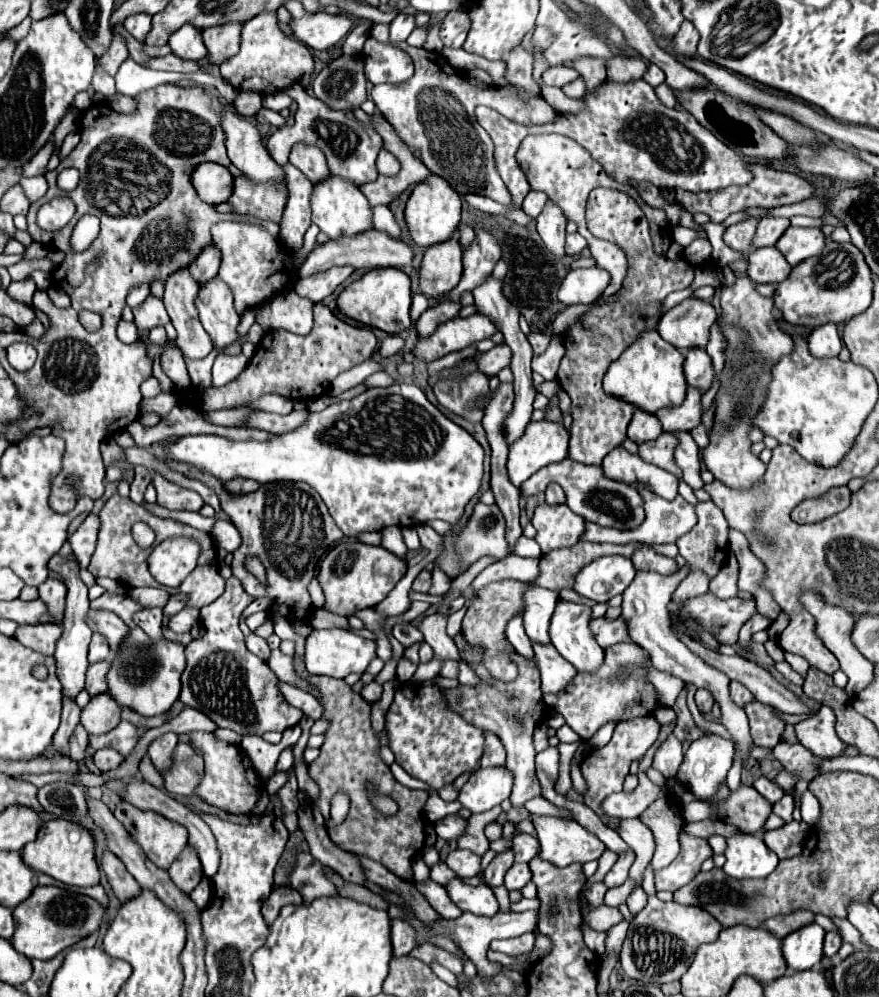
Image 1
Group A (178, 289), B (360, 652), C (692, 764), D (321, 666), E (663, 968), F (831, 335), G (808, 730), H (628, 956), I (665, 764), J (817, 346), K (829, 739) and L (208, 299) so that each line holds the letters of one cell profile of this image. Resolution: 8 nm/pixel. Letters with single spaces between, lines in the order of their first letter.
A
B D
C
E H
F J
G K
I
L

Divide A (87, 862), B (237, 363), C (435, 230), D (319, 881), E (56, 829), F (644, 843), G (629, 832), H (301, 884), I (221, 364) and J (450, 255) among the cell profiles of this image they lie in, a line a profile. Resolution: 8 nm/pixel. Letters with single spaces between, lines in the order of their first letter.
A E
B I
C
D H
F G
J

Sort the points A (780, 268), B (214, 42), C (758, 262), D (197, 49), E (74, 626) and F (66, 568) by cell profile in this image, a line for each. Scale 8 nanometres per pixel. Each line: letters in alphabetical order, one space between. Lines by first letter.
A C
B
D
E F

